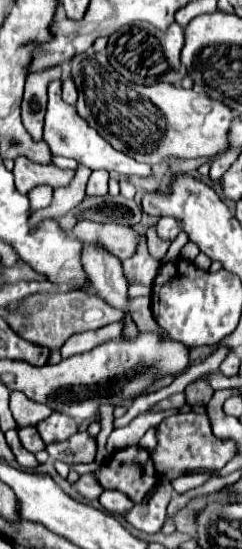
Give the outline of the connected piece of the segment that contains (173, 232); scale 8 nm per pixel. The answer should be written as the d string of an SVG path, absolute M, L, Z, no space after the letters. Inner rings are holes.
M163 216L157 224L157 232L161 238L167 238L167 240L175 240L177 234L181 232L181 222L177 222L177 218L169 218L169 216Z

